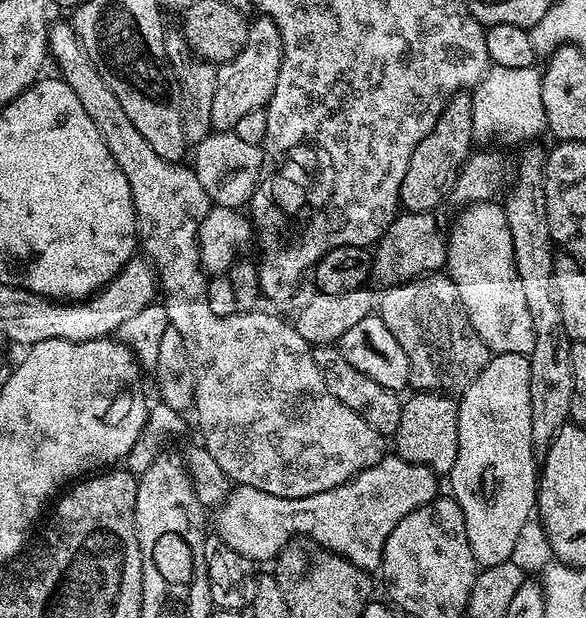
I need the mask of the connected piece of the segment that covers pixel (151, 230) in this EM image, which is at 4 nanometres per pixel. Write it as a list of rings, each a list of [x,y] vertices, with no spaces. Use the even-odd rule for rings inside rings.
[[[52,22],[48,26],[47,49],[50,62],[55,62],[59,70],[56,72],[66,81],[69,89],[77,93],[77,101],[81,101],[93,125],[97,125],[97,133],[101,133],[109,153],[113,153],[113,161],[117,161],[121,173],[125,173],[125,181],[129,181],[131,204],[135,207],[138,246],[157,276],[157,287],[168,324],[180,334],[185,353],[193,367],[193,415],[199,418],[200,429],[207,435],[215,435],[218,431],[236,431],[239,435],[247,435],[255,431],[259,438],[259,443],[206,444],[206,449],[227,474],[230,482],[241,487],[261,489],[261,493],[273,493],[273,497],[296,499],[333,489],[357,473],[377,465],[377,461],[385,454],[384,436],[376,433],[361,417],[357,417],[349,405],[341,405],[341,401],[329,393],[329,385],[325,385],[325,377],[321,377],[321,369],[317,369],[317,361],[313,361],[312,344],[307,343],[301,333],[297,333],[295,326],[290,322],[282,323],[275,315],[236,313],[229,317],[217,317],[217,313],[209,309],[207,279],[197,262],[199,220],[206,217],[209,200],[194,170],[190,166],[183,167],[182,162],[170,163],[153,153],[149,141],[145,141],[145,137],[133,129],[133,121],[129,121],[125,109],[121,109],[121,101],[113,97],[113,89],[101,81],[101,73],[97,73],[93,61],[89,61],[70,22]]]

